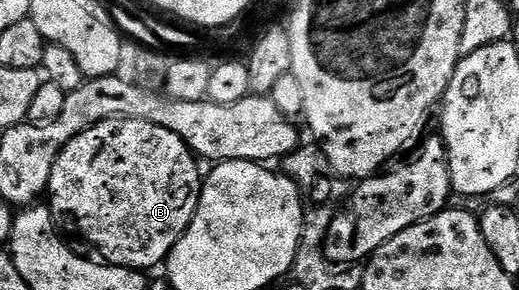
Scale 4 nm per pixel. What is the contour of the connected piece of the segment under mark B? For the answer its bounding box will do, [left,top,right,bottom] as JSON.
[46,117,202,271]

